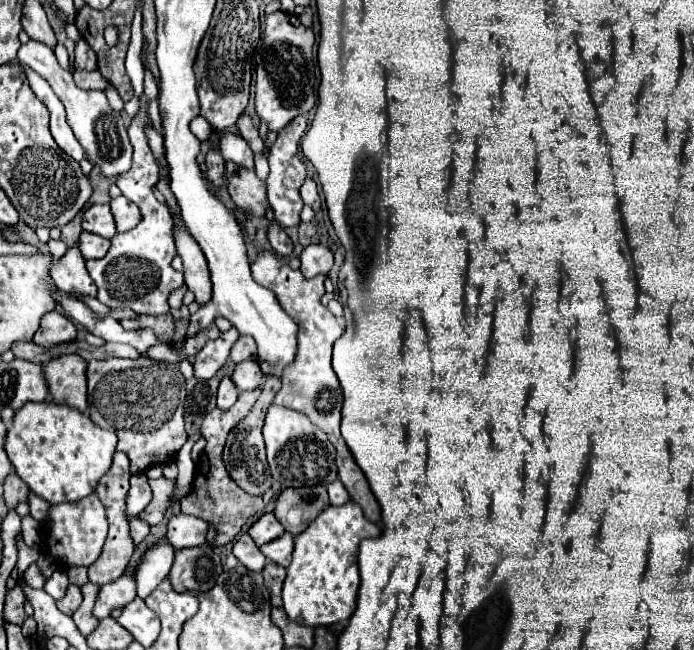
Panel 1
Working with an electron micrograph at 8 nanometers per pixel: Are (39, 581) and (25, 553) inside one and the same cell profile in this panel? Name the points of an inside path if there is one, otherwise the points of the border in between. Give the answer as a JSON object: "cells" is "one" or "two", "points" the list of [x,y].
{"cells":"two","points":[[23,583],[25,571],[27,571],[31,563],[37,562]]}

